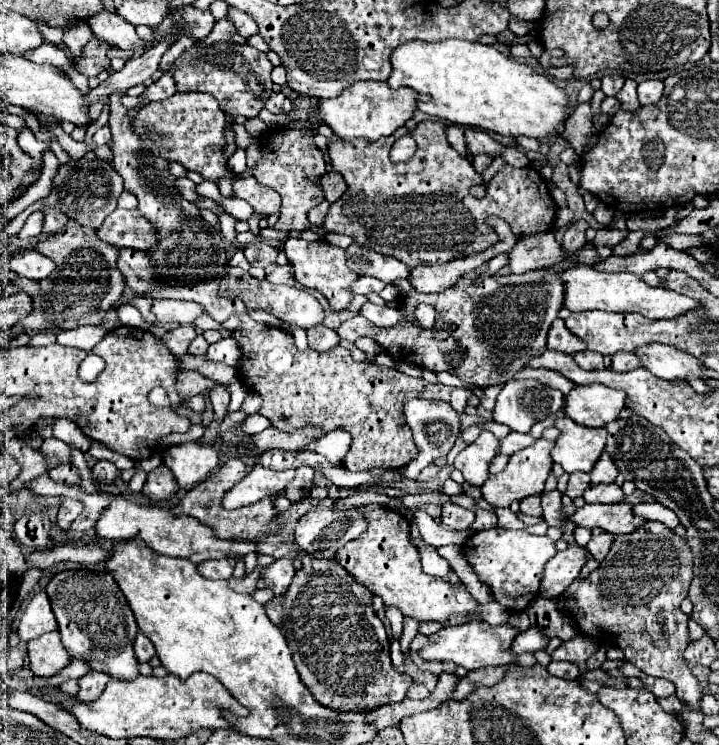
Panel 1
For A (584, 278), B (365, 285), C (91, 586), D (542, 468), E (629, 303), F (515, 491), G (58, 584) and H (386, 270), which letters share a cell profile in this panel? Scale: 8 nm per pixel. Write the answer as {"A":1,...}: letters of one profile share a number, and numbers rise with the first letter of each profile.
{"A":1,"B":2,"C":3,"D":4,"E":1,"F":4,"G":3,"H":5}

